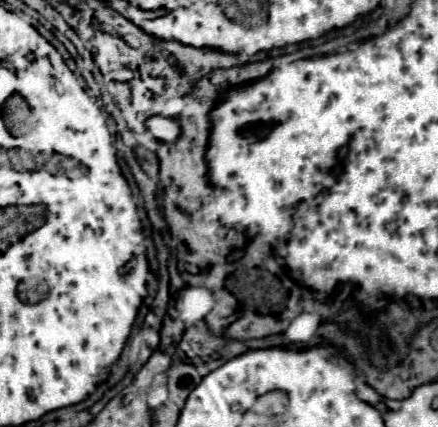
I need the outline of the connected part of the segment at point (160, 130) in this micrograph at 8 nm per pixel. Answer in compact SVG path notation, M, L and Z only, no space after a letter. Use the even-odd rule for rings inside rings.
M155 115L155 117L149 117L145 121L145 131L151 133L157 141L175 141L179 137L179 125L169 119L169 117L161 117L161 115Z

